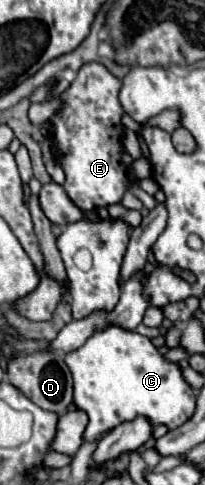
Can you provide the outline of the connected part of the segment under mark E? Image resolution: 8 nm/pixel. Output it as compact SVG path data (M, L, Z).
M85 64L71 88L63 94L65 106L51 120L55 124L55 142L59 146L59 162L65 170L65 192L83 210L95 206L117 204L129 186L127 166L121 164L121 114L123 108L117 100L121 80L117 80L101 64Z

